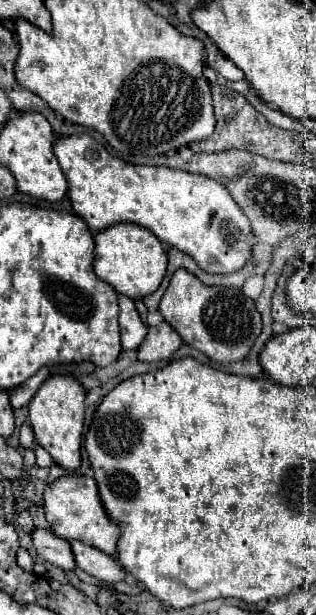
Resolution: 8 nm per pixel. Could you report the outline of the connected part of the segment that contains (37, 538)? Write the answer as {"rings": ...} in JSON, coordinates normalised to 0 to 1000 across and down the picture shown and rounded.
{"rings":[[[111,859],[111,865],[98,868],[104,885],[117,891],[117,898],[161,917],[199,924],[199,927],[237,927],[237,907],[225,901],[225,888],[212,878],[174,872],[155,862],[130,862]]]}

